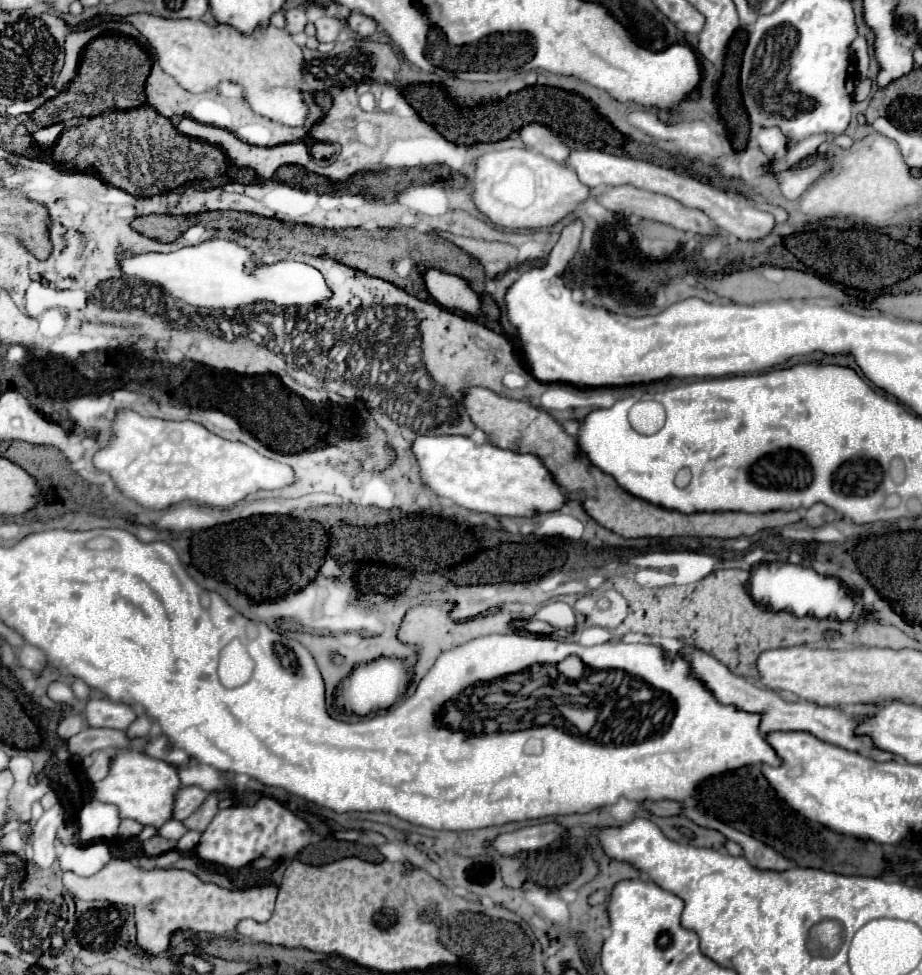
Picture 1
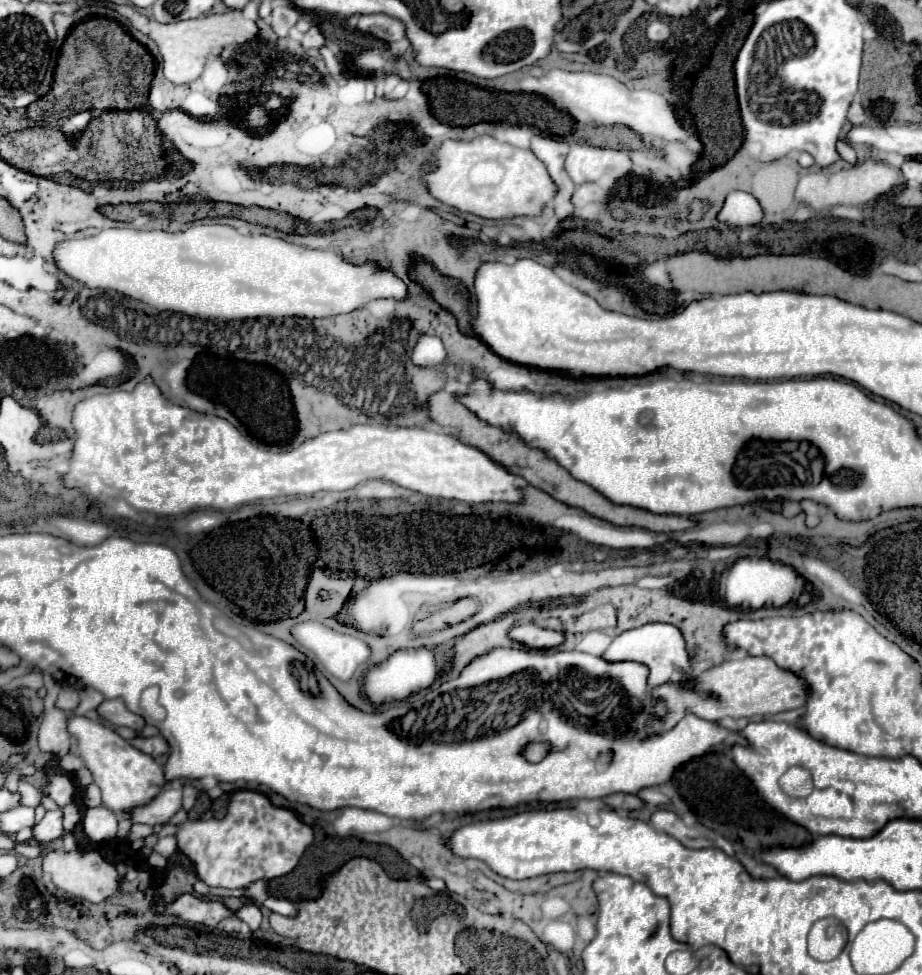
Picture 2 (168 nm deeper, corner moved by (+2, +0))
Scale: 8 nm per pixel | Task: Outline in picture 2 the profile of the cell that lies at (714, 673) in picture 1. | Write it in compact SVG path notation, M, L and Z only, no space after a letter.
M646 624L628 632L622 632L610 648L602 654L604 660L636 660L644 662L650 666L650 678L648 686L656 688L662 684L674 684L674 686L684 686L684 688L694 688L696 686L696 676L692 670L692 660L686 650L686 640L682 632L672 626L672 624Z

